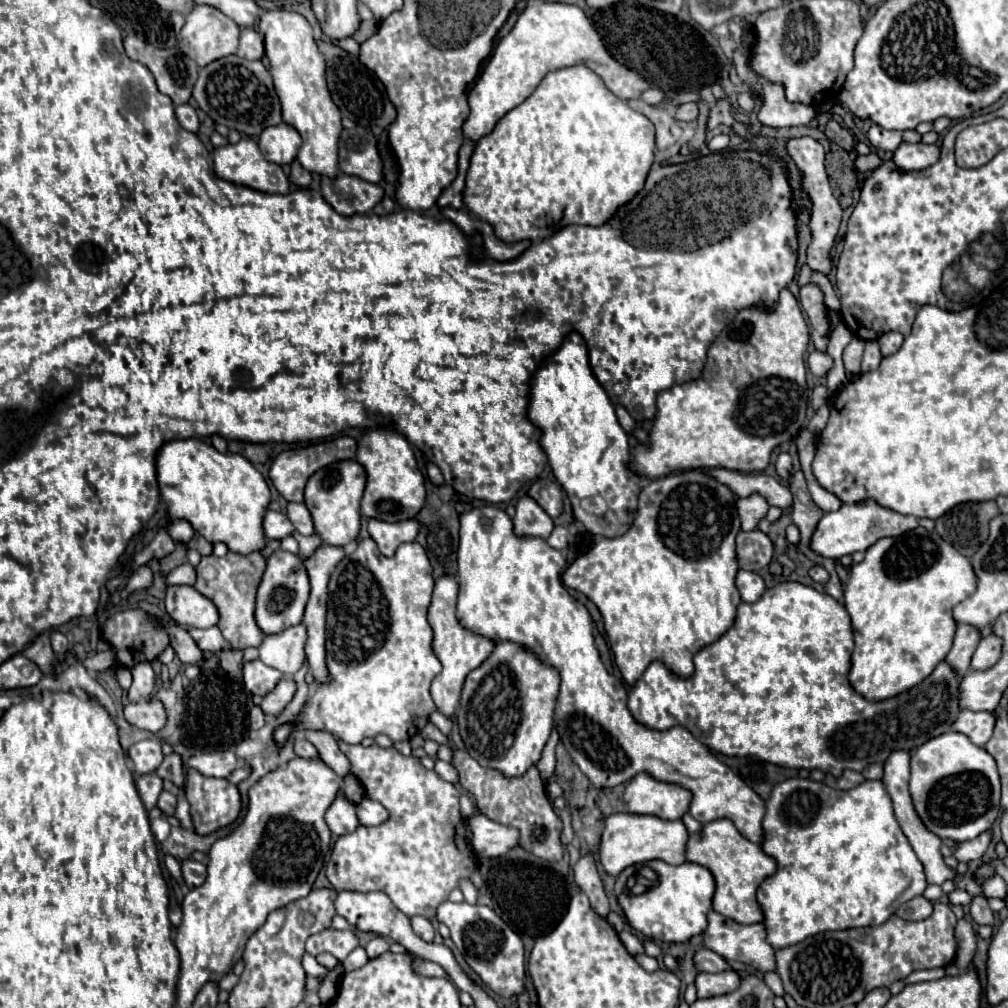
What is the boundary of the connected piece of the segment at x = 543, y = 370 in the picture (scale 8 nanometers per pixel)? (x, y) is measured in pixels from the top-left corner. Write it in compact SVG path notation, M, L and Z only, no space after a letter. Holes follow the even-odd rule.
M570 332L558 350L546 356L530 378L528 420L540 428L540 446L548 456L556 480L566 490L574 516L590 534L616 536L628 530L632 514L636 514L640 478L628 470L630 444L628 434L620 426L614 406L592 374L588 348L578 332ZM602 494L608 502L604 516L592 516L582 510L580 500Z

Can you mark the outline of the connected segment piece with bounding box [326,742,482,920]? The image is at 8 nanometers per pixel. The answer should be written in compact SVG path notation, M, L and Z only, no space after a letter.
M340 742L340 750L348 756L348 760L350 760L350 764L352 764L352 774L364 784L366 796L368 796L368 798L374 798L374 800L380 800L380 802L388 808L390 818L388 818L384 824L376 826L376 828L364 828L364 826L360 826L356 832L346 834L346 836L340 836L340 838L336 840L336 844L334 844L334 848L332 848L332 858L330 858L328 866L326 866L326 876L328 876L328 880L332 882L332 886L334 886L336 890L356 890L356 892L376 892L376 890L378 890L378 892L384 892L384 894L394 902L394 906L396 906L400 912L404 912L406 916L410 916L410 918L412 918L412 916L422 916L422 918L428 918L428 920L430 920L430 918L436 916L436 908L438 908L442 902L448 900L448 894L458 886L458 880L460 880L460 878L468 876L468 878L476 884L476 888L482 888L482 878L480 878L478 868L476 868L476 858L474 858L474 854L472 854L472 850L470 850L470 846L468 846L466 822L464 822L464 818L462 818L462 814L460 814L460 808L458 808L460 792L458 792L458 788L456 788L454 784L442 780L434 770L426 770L426 768L420 764L418 758L414 758L414 756L402 756L396 748L380 748L380 746L376 746L376 744L370 746L370 748L364 748L362 744L352 746L352 744Z

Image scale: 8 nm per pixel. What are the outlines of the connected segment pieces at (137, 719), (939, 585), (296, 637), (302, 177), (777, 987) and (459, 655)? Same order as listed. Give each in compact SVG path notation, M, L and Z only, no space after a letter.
M148 698L124 706L124 716L132 726L150 732L160 732L168 722L166 708L158 698Z
M916 528L912 532L906 532L898 538L880 538L880 542L872 544L868 550L866 550L866 556L860 564L854 564L850 568L850 578L846 582L846 588L844 588L844 606L850 614L850 620L852 620L852 632L854 632L854 652L852 652L852 666L850 666L850 672L848 672L848 680L852 684L852 688L864 696L866 700L870 702L882 702L882 700L888 700L888 698L894 698L910 688L914 688L916 684L920 684L934 668L938 662L944 660L944 656L948 654L950 646L952 646L952 638L954 638L954 630L956 630L956 622L952 622L952 608L962 602L964 598L968 598L972 592L976 590L976 576L972 574L972 564L966 556L962 556L954 546L950 546L948 542L944 542L936 532L926 532L924 528Z
M296 624L280 634L264 636L260 644L260 660L266 666L272 666L284 674L296 674L306 660L304 644L306 644L306 626Z
M296 160L292 162L292 172L290 172L290 180L298 186L298 188L308 188L310 186L310 172L304 170Z
M776 972L765 973L764 981L775 996L783 996L785 994L782 981Z
M442 576L436 580L434 586L434 594L432 594L432 602L428 608L428 622L434 630L434 654L436 658L442 662L442 672L432 680L430 692L432 692L432 700L438 708L438 712L442 712L446 718L454 716L454 710L458 706L460 700L460 690L462 684L468 676L468 672L472 672L474 668L478 668L494 650L494 644L488 642L486 638L480 638L468 630L464 630L456 616L454 616L454 608L456 608L456 594L458 594L458 584L452 576Z

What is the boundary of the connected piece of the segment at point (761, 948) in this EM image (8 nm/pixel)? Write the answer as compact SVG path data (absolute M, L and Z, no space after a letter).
M714 910L708 912L708 928L704 930L704 946L726 960L738 960L744 964L750 964L758 968L760 972L774 970L774 950L768 946L764 938L764 926L762 924L738 924L732 918L726 918Z

